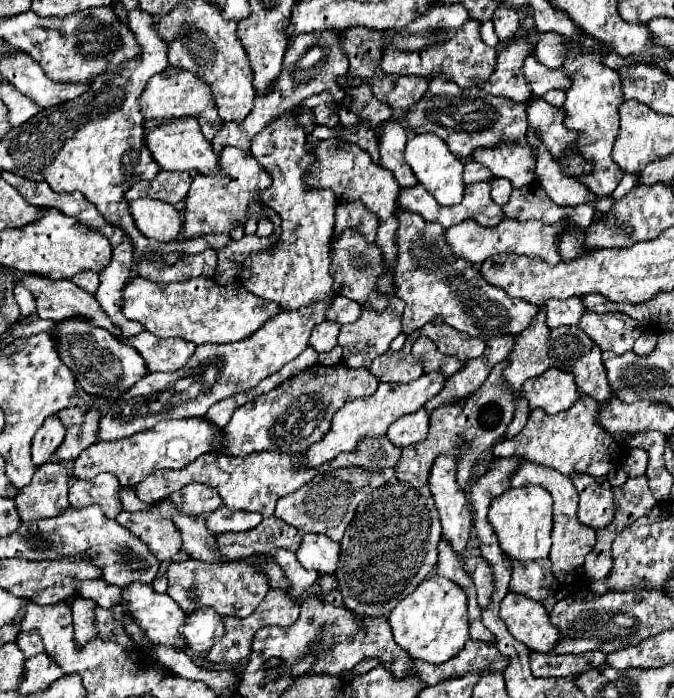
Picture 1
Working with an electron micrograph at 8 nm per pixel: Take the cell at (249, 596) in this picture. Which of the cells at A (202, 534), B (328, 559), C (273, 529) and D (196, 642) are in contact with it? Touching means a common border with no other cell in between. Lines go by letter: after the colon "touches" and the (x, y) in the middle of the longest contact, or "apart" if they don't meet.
A: touches (206, 561)
B: apart
C: touches (248, 556)
D: touches (206, 608)

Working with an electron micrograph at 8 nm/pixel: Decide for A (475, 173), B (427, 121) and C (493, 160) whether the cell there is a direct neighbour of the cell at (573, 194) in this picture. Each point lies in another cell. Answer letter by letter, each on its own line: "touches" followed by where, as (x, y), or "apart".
A: apart
B: touches (532, 143)
C: touches (534, 169)

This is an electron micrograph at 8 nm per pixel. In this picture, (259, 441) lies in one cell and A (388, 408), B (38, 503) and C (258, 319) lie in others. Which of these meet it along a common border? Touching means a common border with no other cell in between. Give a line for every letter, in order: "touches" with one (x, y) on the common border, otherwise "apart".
A: touches (335, 412)
B: apart
C: apart

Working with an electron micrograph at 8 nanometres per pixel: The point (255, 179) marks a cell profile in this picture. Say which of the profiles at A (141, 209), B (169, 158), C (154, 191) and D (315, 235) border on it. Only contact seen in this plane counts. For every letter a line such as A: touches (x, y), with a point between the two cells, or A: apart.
A: touches (183, 220)
B: touches (215, 172)
C: touches (188, 189)
D: touches (266, 189)

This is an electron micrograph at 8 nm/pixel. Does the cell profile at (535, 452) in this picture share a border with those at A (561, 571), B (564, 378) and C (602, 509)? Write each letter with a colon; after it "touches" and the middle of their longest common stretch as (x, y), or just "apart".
A: touches (545, 466)
B: touches (556, 412)
C: touches (588, 474)

